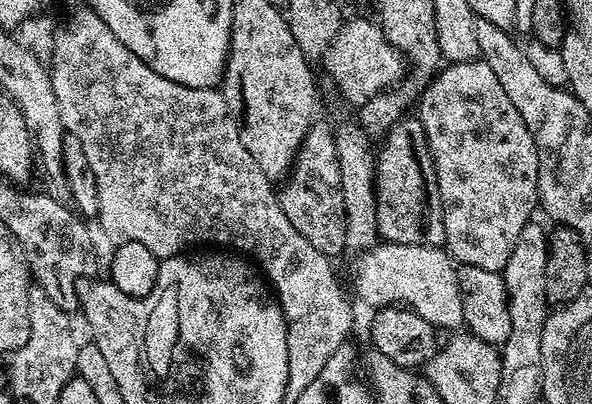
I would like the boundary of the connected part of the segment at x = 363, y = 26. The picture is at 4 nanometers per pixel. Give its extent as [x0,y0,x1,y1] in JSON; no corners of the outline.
[322,18,406,109]

